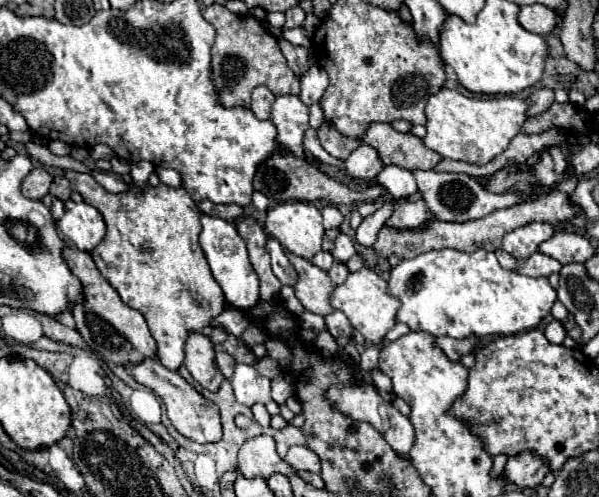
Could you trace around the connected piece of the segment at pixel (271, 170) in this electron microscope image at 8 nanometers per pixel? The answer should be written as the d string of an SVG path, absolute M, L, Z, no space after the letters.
M275 155L275 157L267 159L263 165L259 165L253 187L257 191L261 191L263 195L267 195L269 199L273 199L275 203L283 203L283 201L325 201L331 205L361 205L361 203L373 203L379 197L383 197L385 201L391 199L383 185L373 185L365 191L355 191L355 189L349 189L347 185L343 185L335 179L329 179L319 169L307 169L307 165L303 165L301 159L291 157L291 155Z

